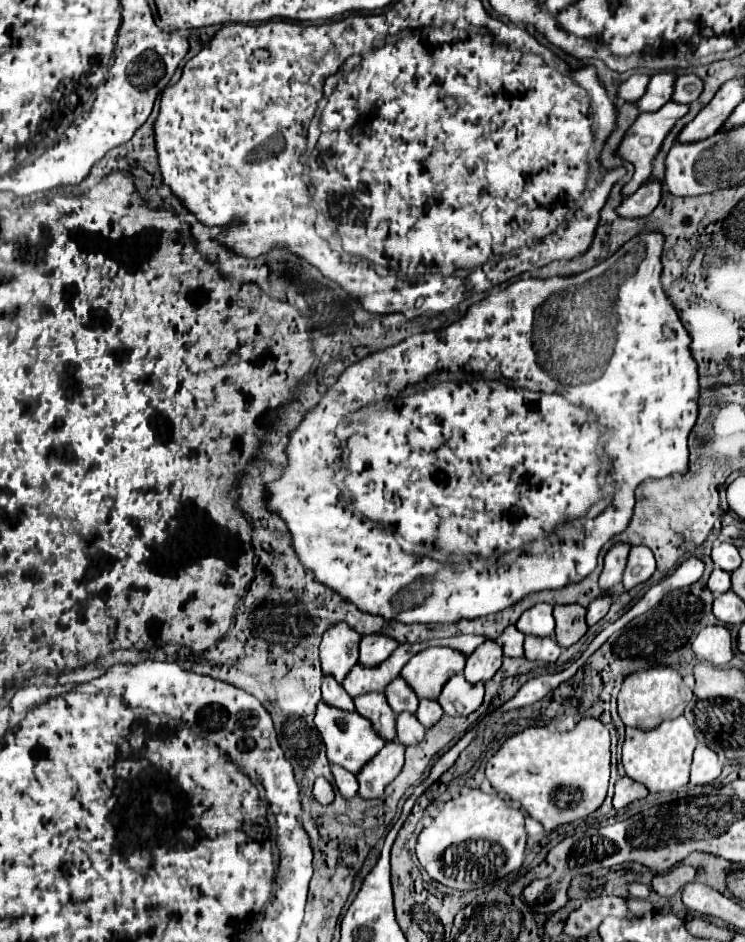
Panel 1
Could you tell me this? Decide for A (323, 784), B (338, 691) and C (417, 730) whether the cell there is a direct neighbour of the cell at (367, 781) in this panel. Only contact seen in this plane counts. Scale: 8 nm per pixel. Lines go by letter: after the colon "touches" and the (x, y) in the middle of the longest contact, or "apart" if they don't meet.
A: apart
B: apart
C: touches (400, 742)

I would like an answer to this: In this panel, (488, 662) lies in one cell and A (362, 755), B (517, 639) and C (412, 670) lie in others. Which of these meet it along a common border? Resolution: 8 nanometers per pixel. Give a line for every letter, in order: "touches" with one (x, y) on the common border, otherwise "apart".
A: apart
B: touches (501, 647)
C: touches (465, 664)

